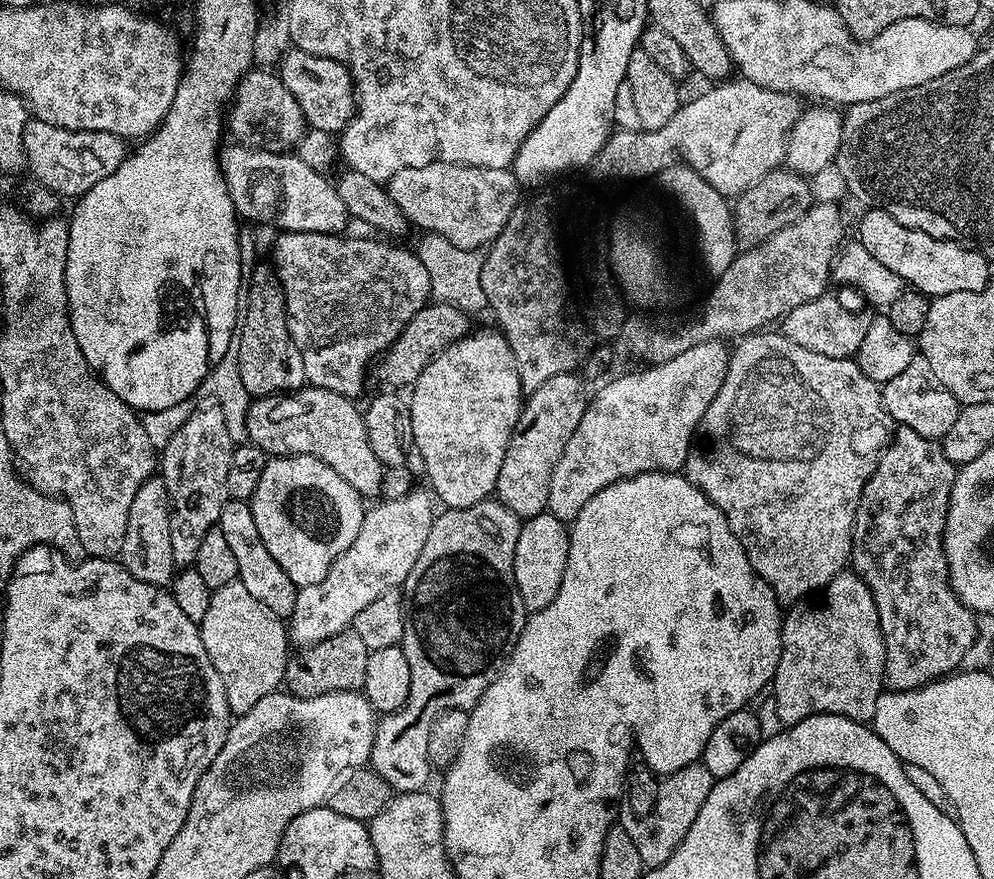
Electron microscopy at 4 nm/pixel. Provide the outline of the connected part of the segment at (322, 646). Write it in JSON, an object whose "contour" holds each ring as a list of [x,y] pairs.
{"contour":[[[352,627],[326,638],[326,642],[310,644],[289,655],[284,671],[283,687],[288,695],[298,698],[318,698],[331,692],[360,692],[366,682],[366,658],[368,647]]]}

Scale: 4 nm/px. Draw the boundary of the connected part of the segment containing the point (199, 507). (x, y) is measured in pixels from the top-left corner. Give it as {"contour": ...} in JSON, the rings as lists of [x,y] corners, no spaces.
{"contour":[[[201,406],[182,423],[182,428],[162,450],[158,472],[164,477],[168,491],[170,550],[174,550],[174,562],[178,566],[195,565],[202,538],[206,538],[211,528],[219,525],[222,506],[229,500],[226,474],[230,471],[233,447],[220,407]]]}

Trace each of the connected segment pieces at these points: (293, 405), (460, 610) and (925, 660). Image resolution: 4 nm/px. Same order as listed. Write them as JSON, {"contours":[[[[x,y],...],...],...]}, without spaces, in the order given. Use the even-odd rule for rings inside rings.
{"contours":[[[[311,386],[281,395],[279,399],[274,396],[253,399],[246,414],[248,440],[272,458],[318,458],[318,462],[326,462],[326,466],[330,466],[334,474],[346,478],[346,482],[350,482],[350,486],[358,490],[361,498],[379,497],[385,467],[370,448],[363,411],[352,404],[355,403],[349,397],[334,394],[334,390]]],[[[489,498],[478,502],[469,508],[449,508],[441,511],[433,519],[430,526],[430,534],[418,554],[418,562],[414,562],[414,570],[404,579],[402,585],[402,599],[404,601],[404,639],[402,647],[406,654],[406,662],[410,662],[410,694],[406,702],[397,712],[389,712],[379,717],[376,733],[374,734],[374,746],[372,747],[372,759],[370,766],[388,785],[397,793],[419,792],[427,789],[428,779],[434,773],[434,765],[430,758],[430,734],[432,733],[432,724],[437,716],[457,710],[470,710],[482,698],[482,694],[487,690],[494,678],[504,668],[504,663],[508,660],[508,655],[514,650],[518,638],[524,629],[526,619],[526,609],[522,602],[522,594],[518,594],[518,586],[514,582],[514,545],[518,543],[518,534],[520,533],[521,517],[511,512],[505,504],[501,504],[495,498]]],[[[897,427],[891,433],[890,440],[888,447],[880,453],[876,473],[866,482],[860,495],[860,504],[856,507],[850,568],[862,578],[862,582],[866,582],[876,603],[886,646],[885,689],[889,692],[905,692],[955,673],[963,665],[960,663],[964,655],[971,650],[976,640],[978,616],[956,596],[948,577],[944,553],[944,527],[957,465],[946,458],[940,440],[931,440],[915,430]]]]}

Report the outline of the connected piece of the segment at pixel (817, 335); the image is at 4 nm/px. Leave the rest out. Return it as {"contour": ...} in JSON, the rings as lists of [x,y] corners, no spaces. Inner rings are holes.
{"contour":[[[825,294],[810,302],[802,302],[802,306],[794,306],[794,310],[790,310],[779,321],[778,331],[797,346],[814,350],[814,354],[826,354],[826,358],[847,360],[857,355],[859,347],[865,341],[874,312],[868,306],[864,306],[861,312],[851,312],[838,297],[832,295]]]}

